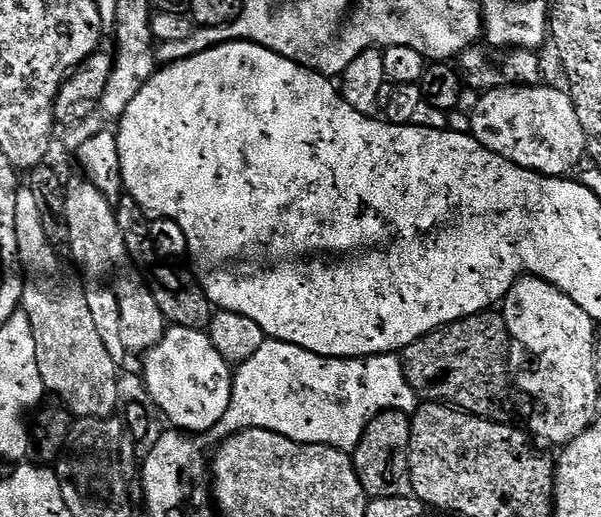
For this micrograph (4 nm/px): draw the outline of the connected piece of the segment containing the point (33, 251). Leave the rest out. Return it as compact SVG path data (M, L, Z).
M28 188L19 189L16 196L16 244L24 275L20 310L28 316L32 324L32 336L36 336L36 360L40 364L40 376L47 391L75 419L107 419L118 406L120 368L112 360L108 348L104 348L100 332L96 332L81 277L65 266L62 255L48 242L43 221L35 193Z

